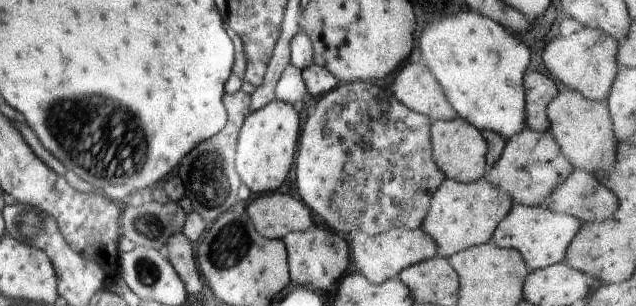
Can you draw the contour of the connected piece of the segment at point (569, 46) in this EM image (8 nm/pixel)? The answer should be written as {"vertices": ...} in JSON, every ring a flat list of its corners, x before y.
{"vertices":[[583,28,573,36,555,38,551,44,547,44,545,54,543,54,543,62,549,68,549,72,557,80,561,80,567,88,575,88,591,100,605,100,609,96,611,84,617,74,615,54,617,54,617,46,619,45,620,43,615,38,611,38,599,30]]}

